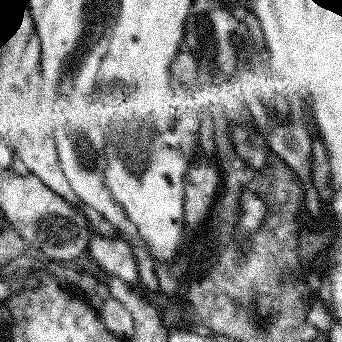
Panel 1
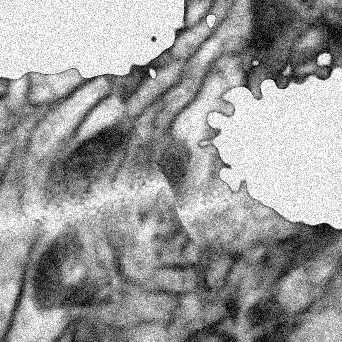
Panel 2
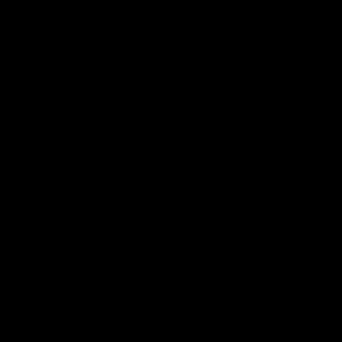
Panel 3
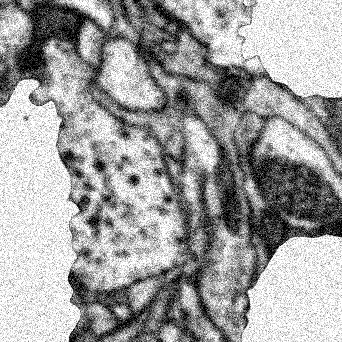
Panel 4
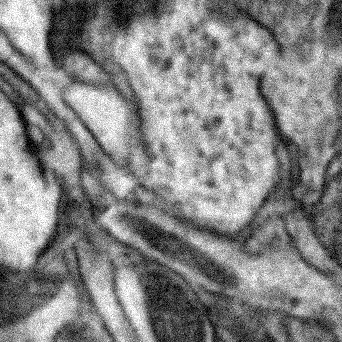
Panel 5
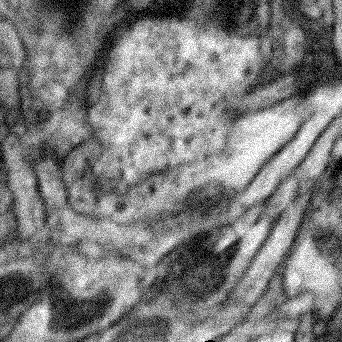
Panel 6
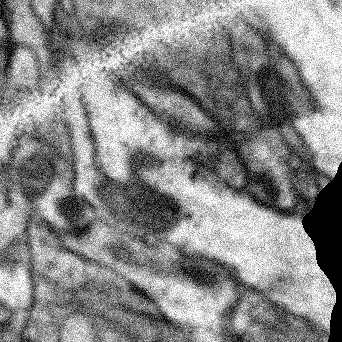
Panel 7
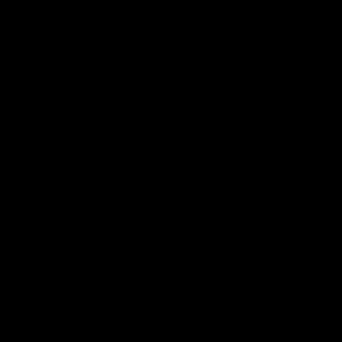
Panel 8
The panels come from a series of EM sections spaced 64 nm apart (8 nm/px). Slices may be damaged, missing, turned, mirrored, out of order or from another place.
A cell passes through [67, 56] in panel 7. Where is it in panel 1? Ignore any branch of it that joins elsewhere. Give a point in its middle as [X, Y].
[117, 258]

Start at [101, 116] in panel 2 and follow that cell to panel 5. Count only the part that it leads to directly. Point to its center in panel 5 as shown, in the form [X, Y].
[172, 327]

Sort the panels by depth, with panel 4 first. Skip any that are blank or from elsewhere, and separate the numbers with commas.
4, 5, 6, 2, 1, 7

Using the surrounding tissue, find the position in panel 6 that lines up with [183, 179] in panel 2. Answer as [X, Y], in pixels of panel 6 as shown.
[186, 192]

